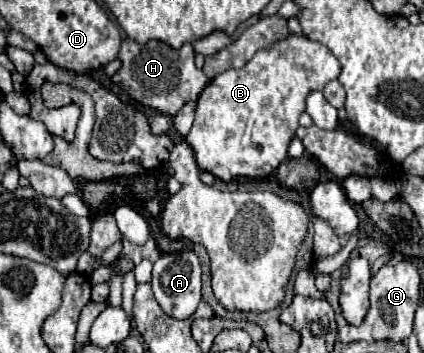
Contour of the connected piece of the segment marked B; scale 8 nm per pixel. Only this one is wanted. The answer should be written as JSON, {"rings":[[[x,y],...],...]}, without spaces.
{"rings":[[[290,34],[288,38],[274,42],[270,48],[258,50],[244,68],[232,68],[212,78],[198,98],[194,126],[186,140],[194,150],[198,168],[212,172],[224,182],[238,176],[266,178],[272,174],[288,158],[288,144],[300,126],[298,118],[306,110],[306,96],[314,90],[322,90],[330,80],[338,78],[338,74],[338,60],[326,50],[326,46],[320,46],[306,36]]]}

